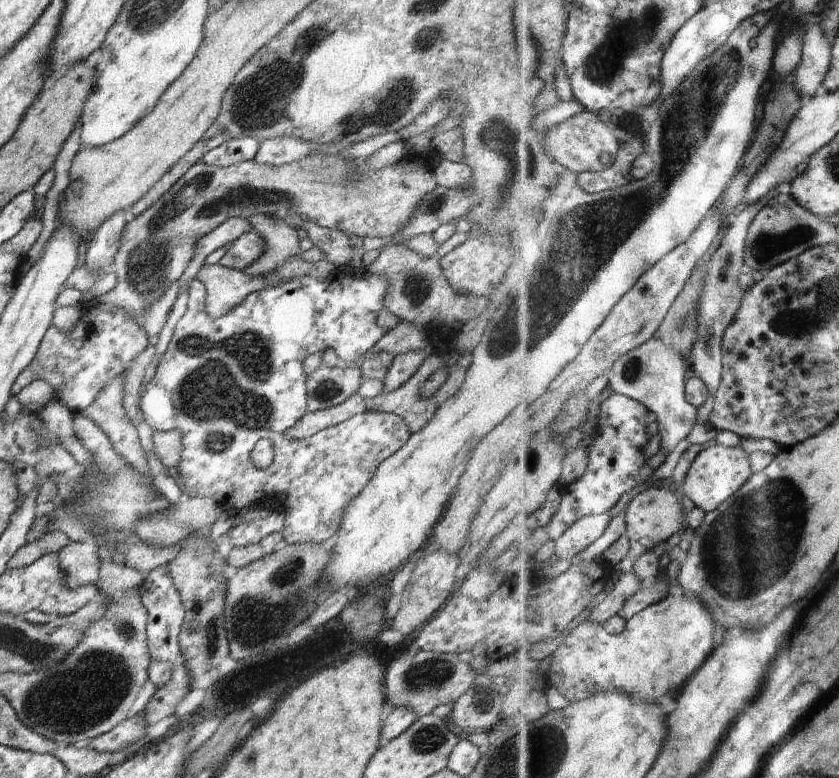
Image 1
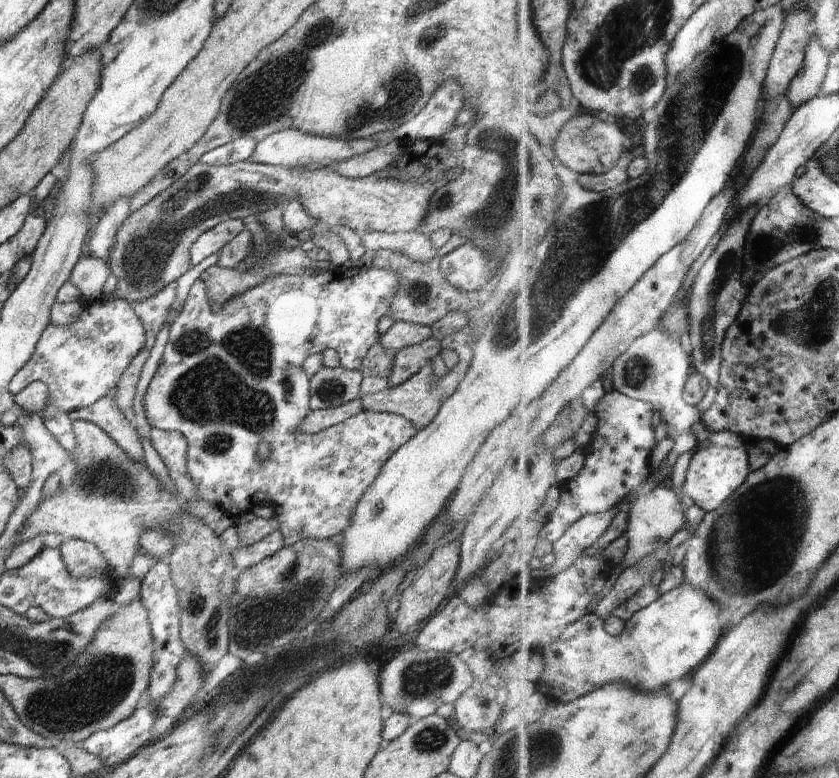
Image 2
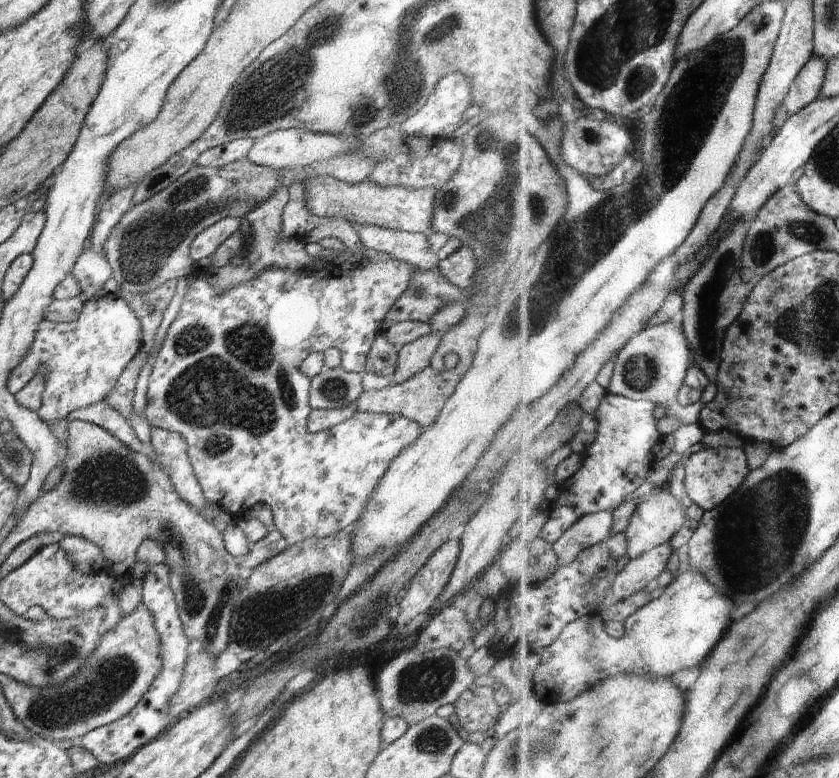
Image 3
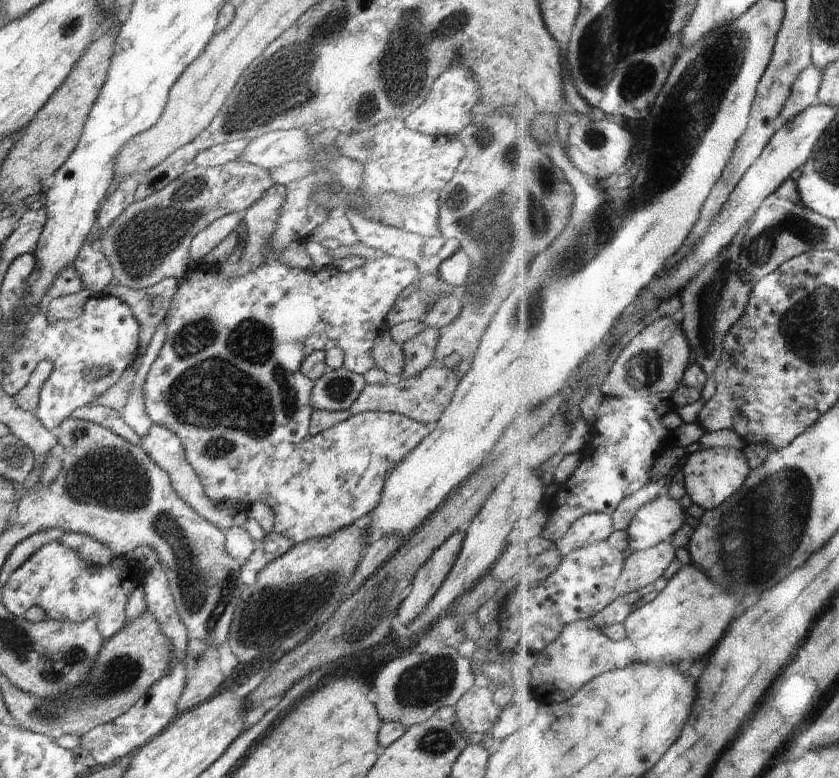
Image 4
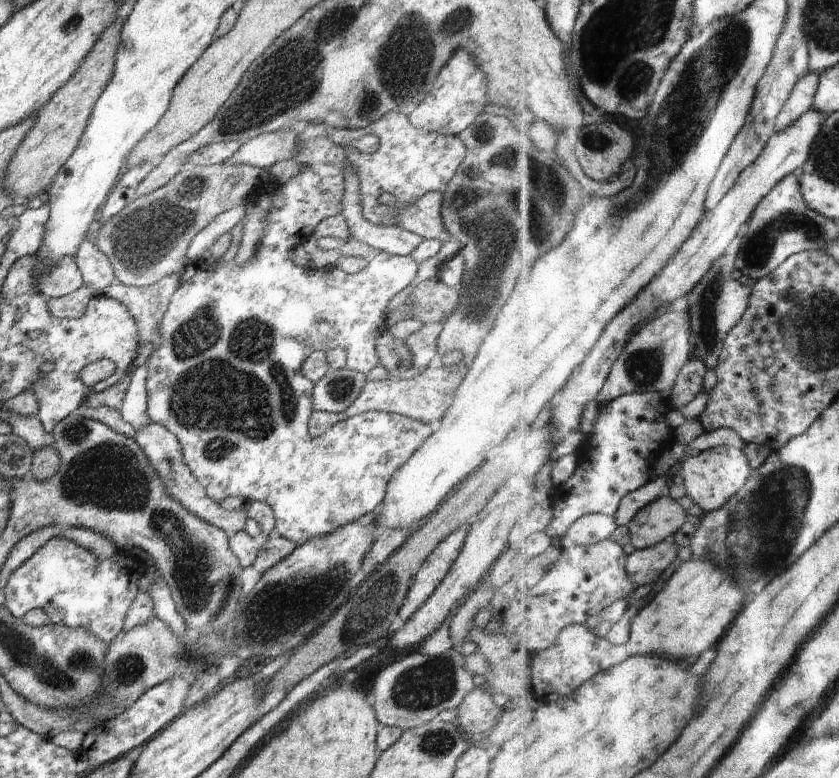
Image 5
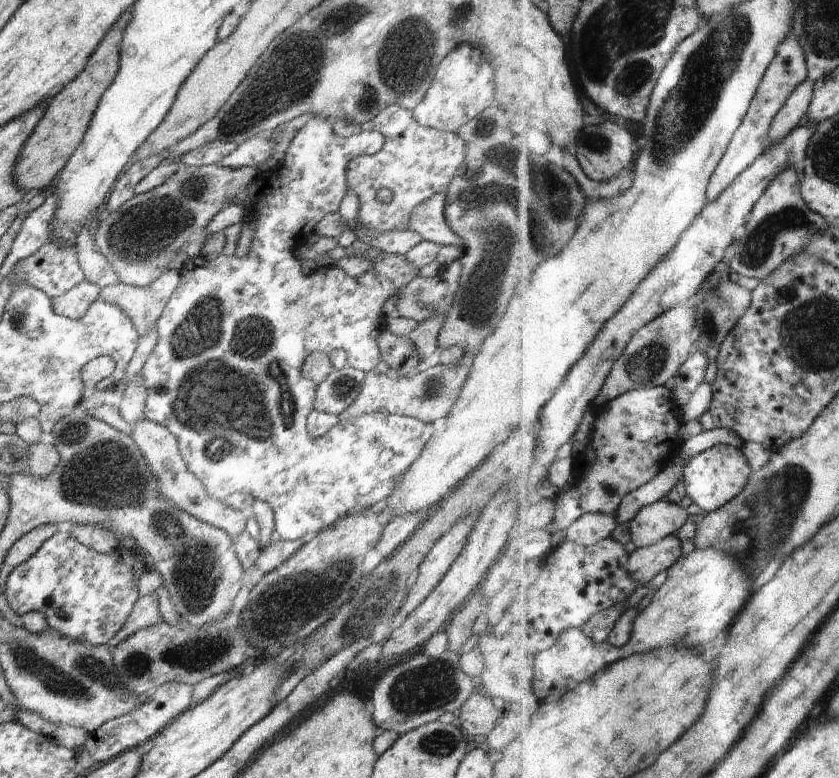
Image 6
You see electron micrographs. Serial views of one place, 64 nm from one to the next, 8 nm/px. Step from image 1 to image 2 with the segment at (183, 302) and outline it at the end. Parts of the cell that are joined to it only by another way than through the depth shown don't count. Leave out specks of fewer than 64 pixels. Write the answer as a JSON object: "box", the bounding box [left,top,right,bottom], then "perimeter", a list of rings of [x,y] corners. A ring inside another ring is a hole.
{"box":[132,219,245,438],"perimeter":[[[228,219],[211,228],[210,232],[202,233],[190,247],[190,266],[196,266],[210,254],[220,251],[244,230],[245,226],[241,219]],[[180,310],[172,316],[170,322],[166,322],[165,325],[161,327],[160,332],[156,335],[154,346],[150,349],[150,356],[144,363],[142,374],[140,374],[140,380],[138,380],[138,386],[136,386],[136,396],[134,396],[134,406],[132,409],[134,409],[134,415],[136,416],[135,428],[140,438],[149,438],[152,430],[152,426],[145,416],[143,398],[157,370],[160,359],[164,354],[167,340],[169,340],[170,328],[179,314]]]}

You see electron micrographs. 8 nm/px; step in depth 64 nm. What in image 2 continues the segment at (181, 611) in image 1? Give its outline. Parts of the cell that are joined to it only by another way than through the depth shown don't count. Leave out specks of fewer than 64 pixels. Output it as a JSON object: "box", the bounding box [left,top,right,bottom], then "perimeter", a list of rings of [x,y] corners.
{"box":[81,561,188,760],"perimeter":[[[158,561],[152,570],[141,580],[141,593],[139,599],[146,607],[149,616],[149,625],[153,636],[154,666],[151,670],[149,682],[150,701],[145,708],[136,709],[132,716],[119,722],[116,726],[98,731],[81,741],[81,748],[102,758],[122,755],[126,760],[135,754],[136,750],[152,742],[151,730],[159,717],[155,710],[155,702],[158,702],[165,694],[168,694],[174,682],[176,682],[176,669],[186,656],[188,650],[183,645],[181,629],[181,610],[176,587],[171,579],[169,561]]]}

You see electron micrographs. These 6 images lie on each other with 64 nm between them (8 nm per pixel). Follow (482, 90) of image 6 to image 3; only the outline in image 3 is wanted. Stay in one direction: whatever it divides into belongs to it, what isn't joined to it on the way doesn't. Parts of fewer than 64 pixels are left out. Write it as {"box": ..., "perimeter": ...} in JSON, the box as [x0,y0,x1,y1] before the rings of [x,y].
{"box":[402,73,478,139],"perimeter":[[[450,73],[437,82],[435,89],[426,99],[426,104],[414,116],[402,123],[404,134],[414,134],[414,136],[448,139],[464,121],[462,114],[474,102],[478,102],[475,96],[470,96],[471,83],[466,80],[463,74]]]}

